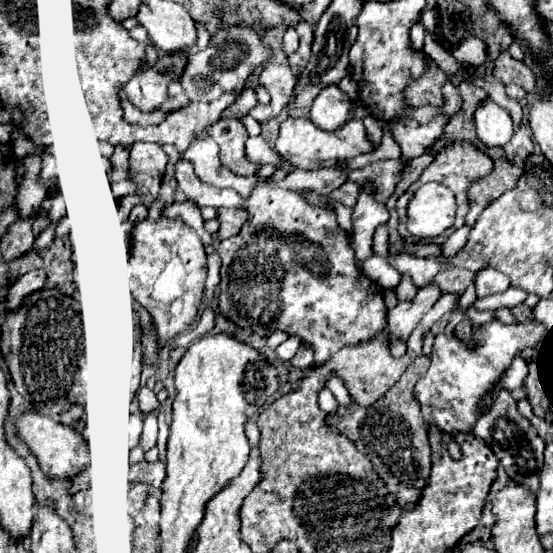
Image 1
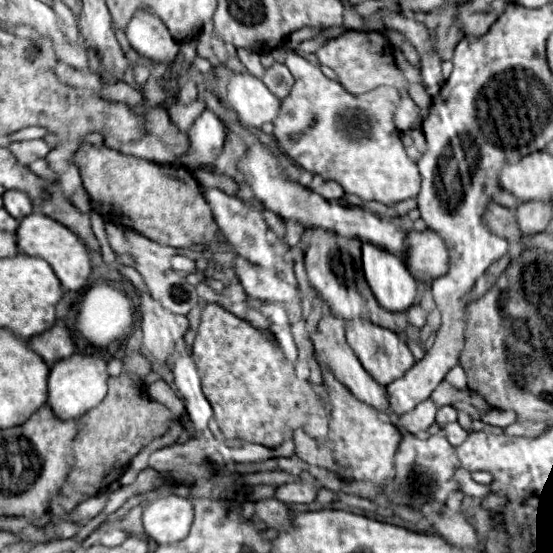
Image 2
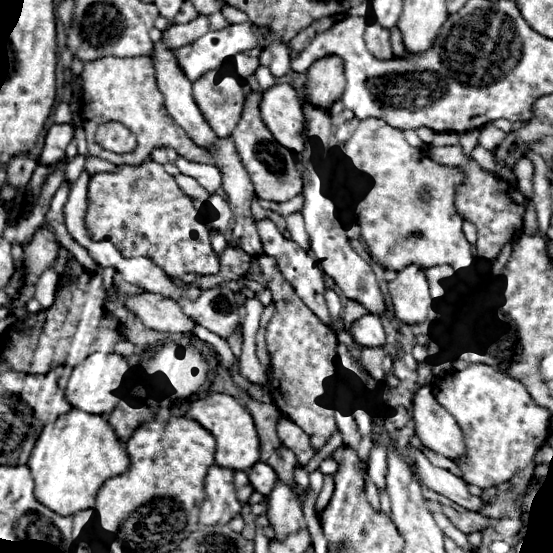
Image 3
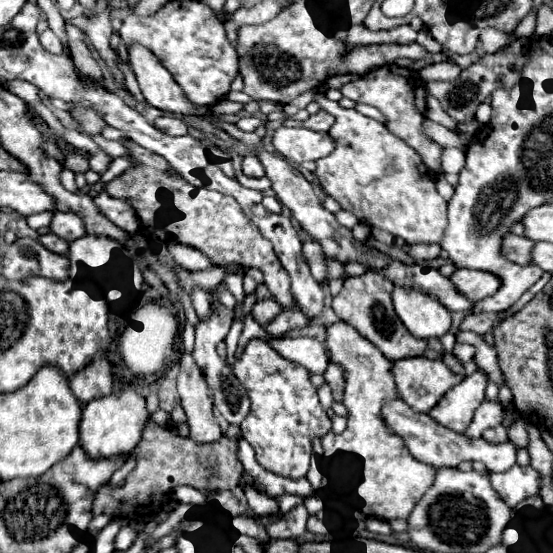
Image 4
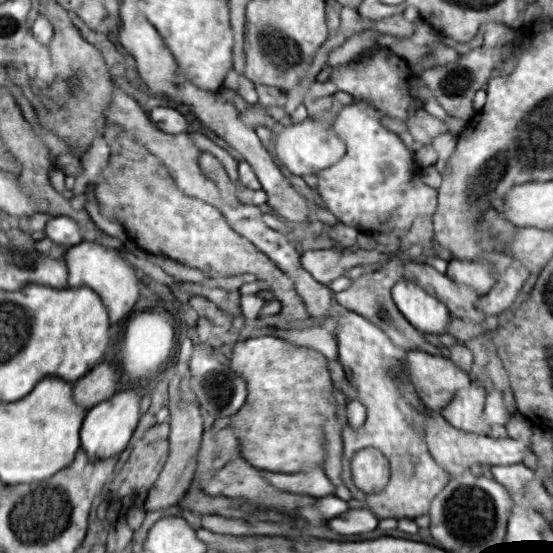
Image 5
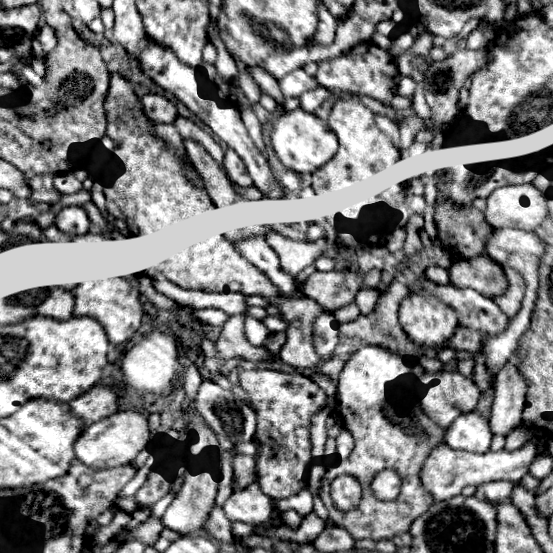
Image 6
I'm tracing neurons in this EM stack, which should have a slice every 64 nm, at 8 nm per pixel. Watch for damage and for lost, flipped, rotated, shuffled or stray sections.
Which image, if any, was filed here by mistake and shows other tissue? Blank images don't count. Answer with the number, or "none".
1

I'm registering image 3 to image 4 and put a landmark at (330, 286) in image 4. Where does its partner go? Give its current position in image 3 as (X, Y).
(279, 213)

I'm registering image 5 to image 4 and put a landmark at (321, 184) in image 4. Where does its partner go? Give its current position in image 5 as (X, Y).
(320, 199)

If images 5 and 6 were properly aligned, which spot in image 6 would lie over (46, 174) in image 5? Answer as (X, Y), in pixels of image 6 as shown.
(57, 167)

